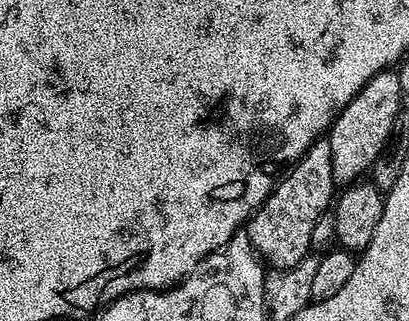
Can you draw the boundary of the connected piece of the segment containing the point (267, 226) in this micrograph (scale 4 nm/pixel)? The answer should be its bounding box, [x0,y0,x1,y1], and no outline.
[244,167,336,270]

